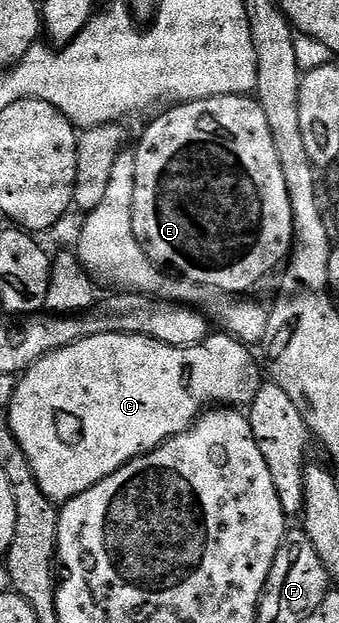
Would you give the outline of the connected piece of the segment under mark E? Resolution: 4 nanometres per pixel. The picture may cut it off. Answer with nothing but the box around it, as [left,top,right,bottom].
[133,94,293,293]

